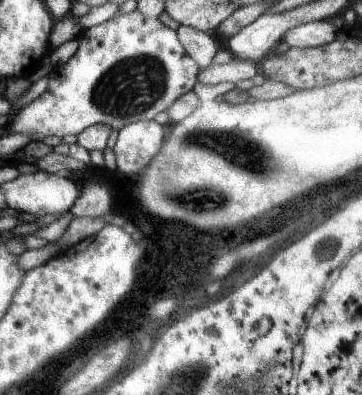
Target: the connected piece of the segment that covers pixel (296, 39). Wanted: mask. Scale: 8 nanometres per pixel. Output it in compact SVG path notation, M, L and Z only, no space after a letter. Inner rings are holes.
M314 20L288 28L280 36L280 41L285 42L288 47L323 46L339 36L341 30L337 29L334 24L330 24L330 20Z

